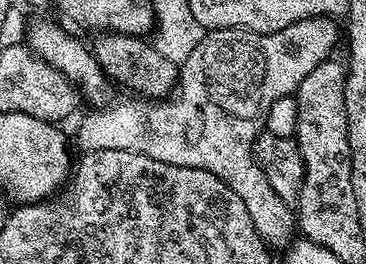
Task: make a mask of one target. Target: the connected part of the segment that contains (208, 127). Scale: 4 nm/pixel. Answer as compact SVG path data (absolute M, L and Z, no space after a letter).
M312 17L291 23L291 27L283 27L283 31L267 34L246 29L206 32L195 51L179 65L176 88L168 99L132 99L94 108L94 113L87 114L77 129L77 145L81 151L130 149L163 163L211 171L211 175L223 179L223 183L243 199L247 215L251 215L251 223L255 223L255 231L266 245L288 246L295 237L294 210L290 202L279 199L275 187L267 183L253 156L253 143L258 133L264 130L271 103L275 103L275 99L294 96L299 83L303 83L319 63L330 60L332 53L329 52L337 45L337 23L332 17Z

